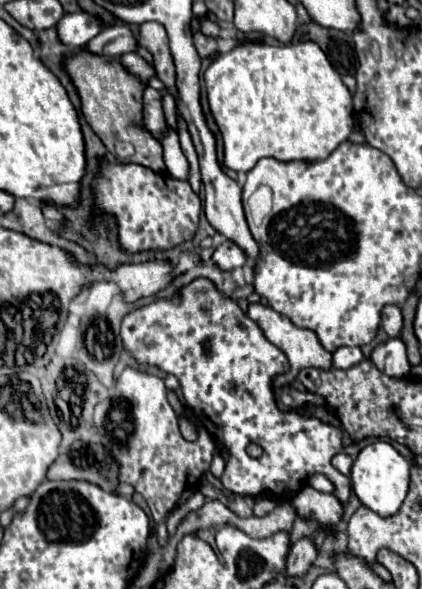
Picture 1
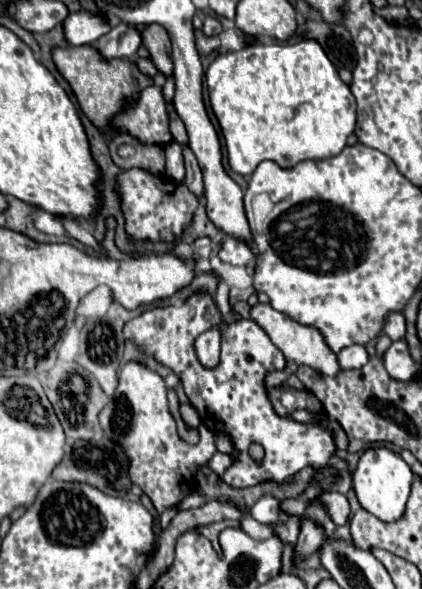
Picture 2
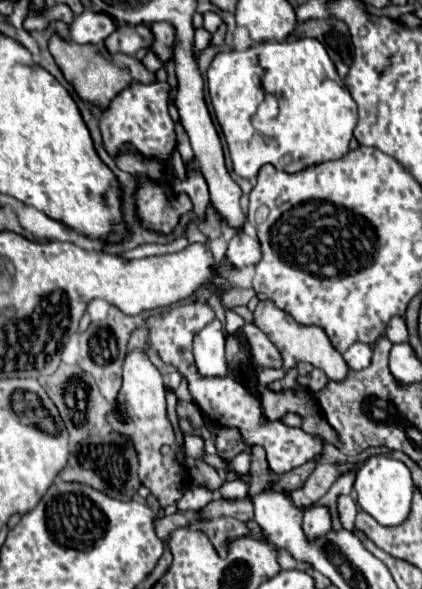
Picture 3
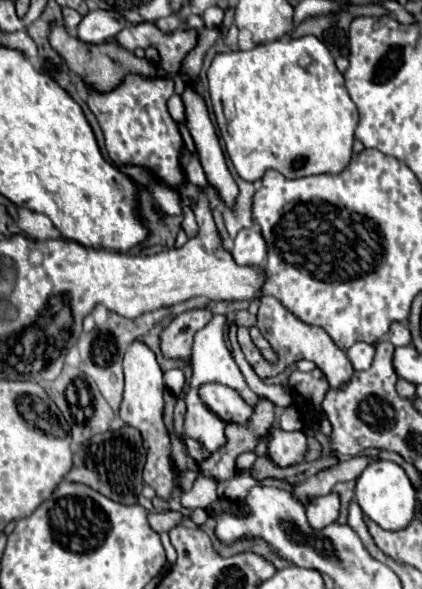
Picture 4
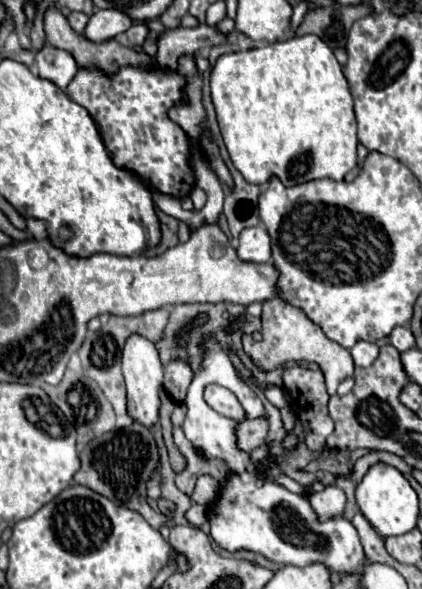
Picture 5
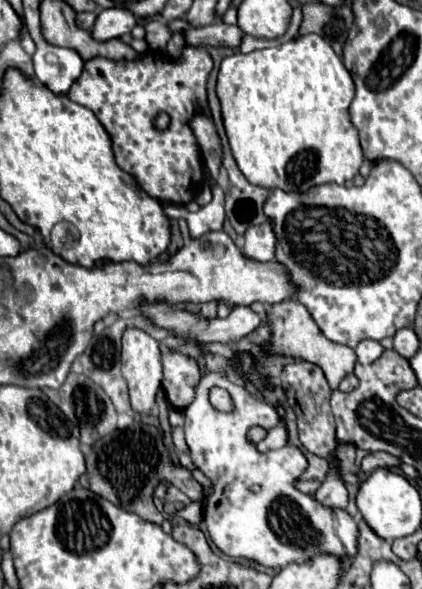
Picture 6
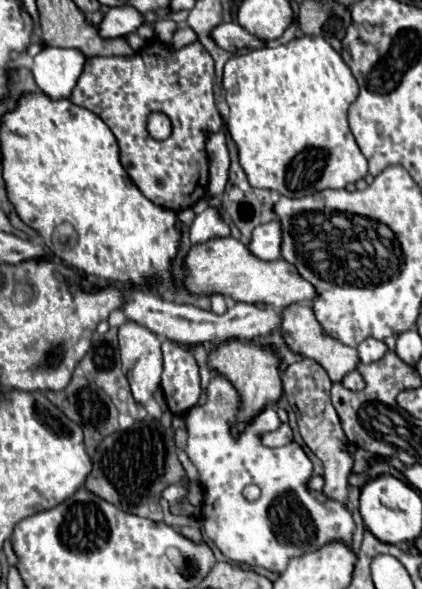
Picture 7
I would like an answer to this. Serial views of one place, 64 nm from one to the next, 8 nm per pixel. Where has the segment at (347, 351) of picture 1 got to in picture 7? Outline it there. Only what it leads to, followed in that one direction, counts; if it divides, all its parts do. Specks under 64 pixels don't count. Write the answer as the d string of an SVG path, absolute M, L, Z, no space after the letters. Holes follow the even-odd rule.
M366 338L366 340L358 346L358 352L360 352L362 364L370 364L370 362L376 362L376 360L384 358L384 354L388 352L388 346L386 346L382 340Z

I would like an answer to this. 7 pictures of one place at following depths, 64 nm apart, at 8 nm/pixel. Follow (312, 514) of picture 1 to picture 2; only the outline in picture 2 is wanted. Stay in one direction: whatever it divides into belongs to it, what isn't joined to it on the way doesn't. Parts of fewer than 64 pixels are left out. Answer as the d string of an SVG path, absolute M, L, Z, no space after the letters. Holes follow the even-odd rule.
M324 492L324 494L320 494L320 500L324 502L324 506L328 508L332 520L338 526L348 524L348 520L350 520L350 502L348 502L348 498L344 494L340 494L340 492Z

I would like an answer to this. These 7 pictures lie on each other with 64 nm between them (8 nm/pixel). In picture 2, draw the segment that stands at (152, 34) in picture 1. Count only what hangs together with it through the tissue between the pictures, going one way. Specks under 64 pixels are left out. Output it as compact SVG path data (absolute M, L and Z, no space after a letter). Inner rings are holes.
M150 24L142 32L144 46L150 50L150 58L156 64L156 68L164 74L172 74L172 54L170 54L170 36L164 26Z

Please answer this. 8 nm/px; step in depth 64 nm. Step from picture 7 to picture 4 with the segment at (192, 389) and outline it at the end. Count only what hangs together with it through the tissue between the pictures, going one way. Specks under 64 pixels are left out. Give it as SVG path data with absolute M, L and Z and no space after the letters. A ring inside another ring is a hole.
M172 368L172 370L168 370L164 376L166 376L166 378L164 378L166 388L168 388L174 396L180 396L182 390L184 390L184 386L186 386L186 376L184 376L184 372L182 372L180 368Z

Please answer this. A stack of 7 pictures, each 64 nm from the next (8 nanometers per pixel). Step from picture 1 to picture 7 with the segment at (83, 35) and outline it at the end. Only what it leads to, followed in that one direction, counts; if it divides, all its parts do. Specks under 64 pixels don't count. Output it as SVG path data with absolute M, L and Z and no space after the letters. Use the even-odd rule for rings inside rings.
M120 6L120 8L110 8L104 14L102 24L98 26L98 32L102 38L118 38L118 36L128 36L138 30L138 26L144 24L144 16L132 8L132 6Z

